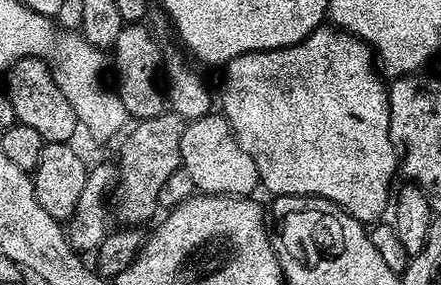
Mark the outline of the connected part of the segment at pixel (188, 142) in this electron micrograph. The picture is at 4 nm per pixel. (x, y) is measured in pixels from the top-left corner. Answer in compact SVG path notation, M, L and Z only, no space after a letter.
M211 111L203 117L196 117L185 122L186 129L180 139L180 155L182 156L181 168L188 171L192 178L195 190L199 194L211 193L217 197L249 197L259 188L258 172L256 163L252 163L252 155L240 147L228 119L222 116L221 112Z

